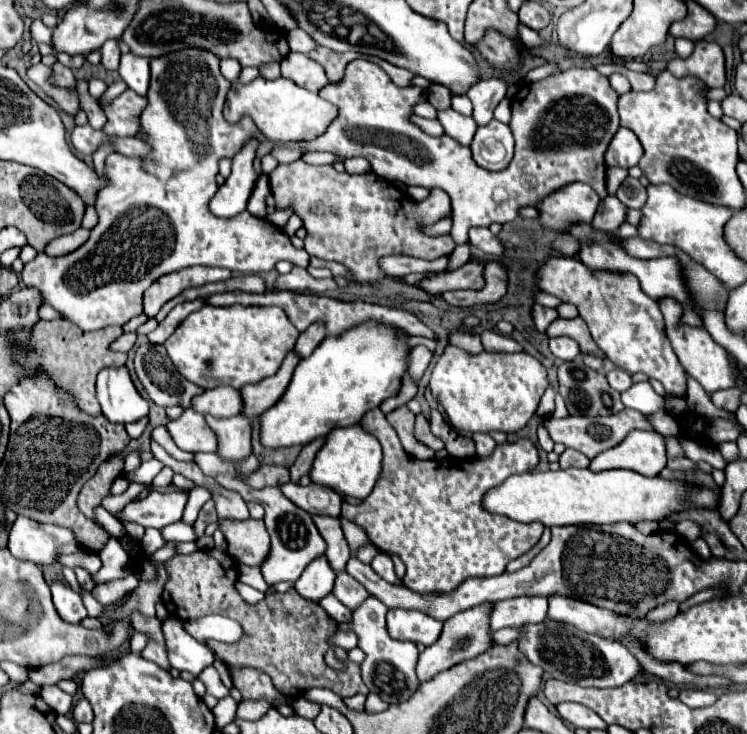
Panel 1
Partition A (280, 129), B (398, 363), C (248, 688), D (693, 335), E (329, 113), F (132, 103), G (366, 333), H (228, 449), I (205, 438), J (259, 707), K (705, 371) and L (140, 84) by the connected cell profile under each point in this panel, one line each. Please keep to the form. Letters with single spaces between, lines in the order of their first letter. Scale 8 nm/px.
A E
B G
C
D K
F
H
I
J
L

